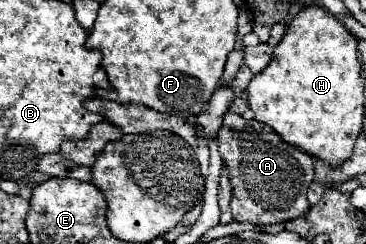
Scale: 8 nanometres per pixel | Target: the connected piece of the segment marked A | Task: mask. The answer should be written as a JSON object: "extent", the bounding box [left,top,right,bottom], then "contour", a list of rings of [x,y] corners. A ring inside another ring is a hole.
{"extent":[219,113,313,223],"contour":[[[227,113],[223,127],[219,129],[219,153],[229,169],[229,179],[233,185],[231,211],[233,219],[239,223],[283,223],[297,219],[309,211],[307,189],[313,181],[313,159],[297,147],[283,143],[273,131],[263,139],[253,129],[267,129],[257,121],[247,121],[241,115]],[[241,151],[245,151],[245,161],[241,161]]]}

